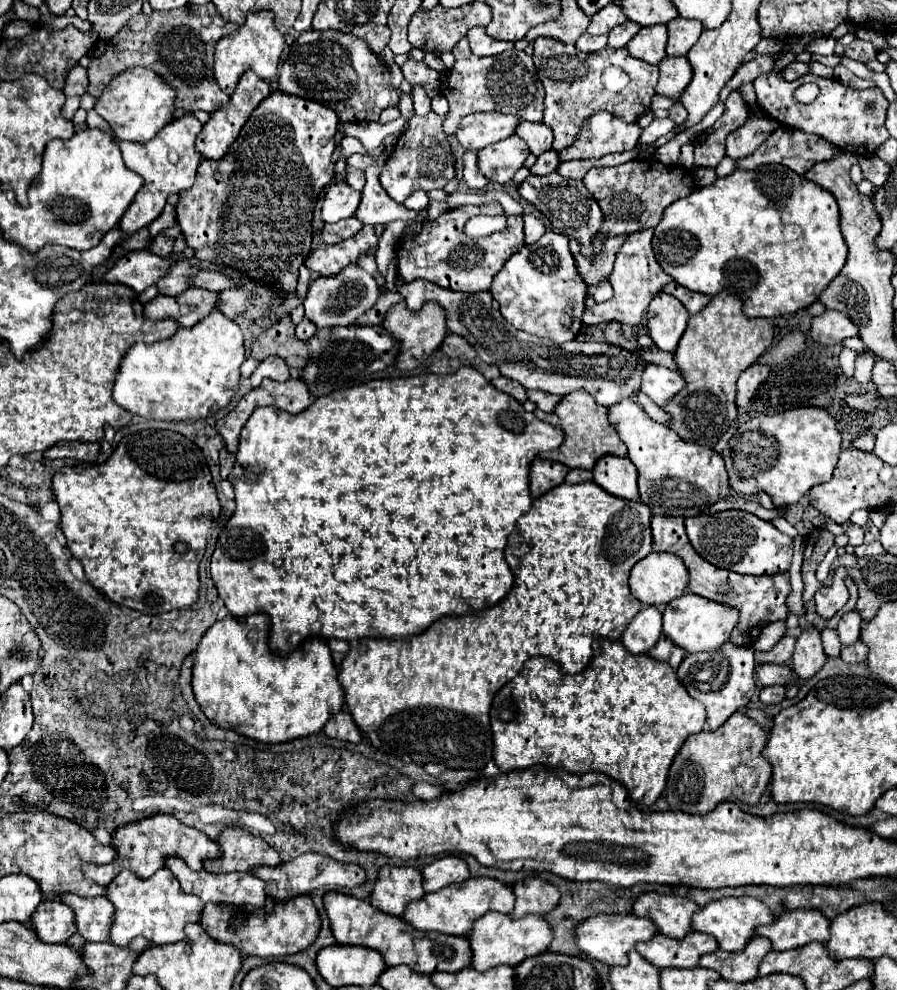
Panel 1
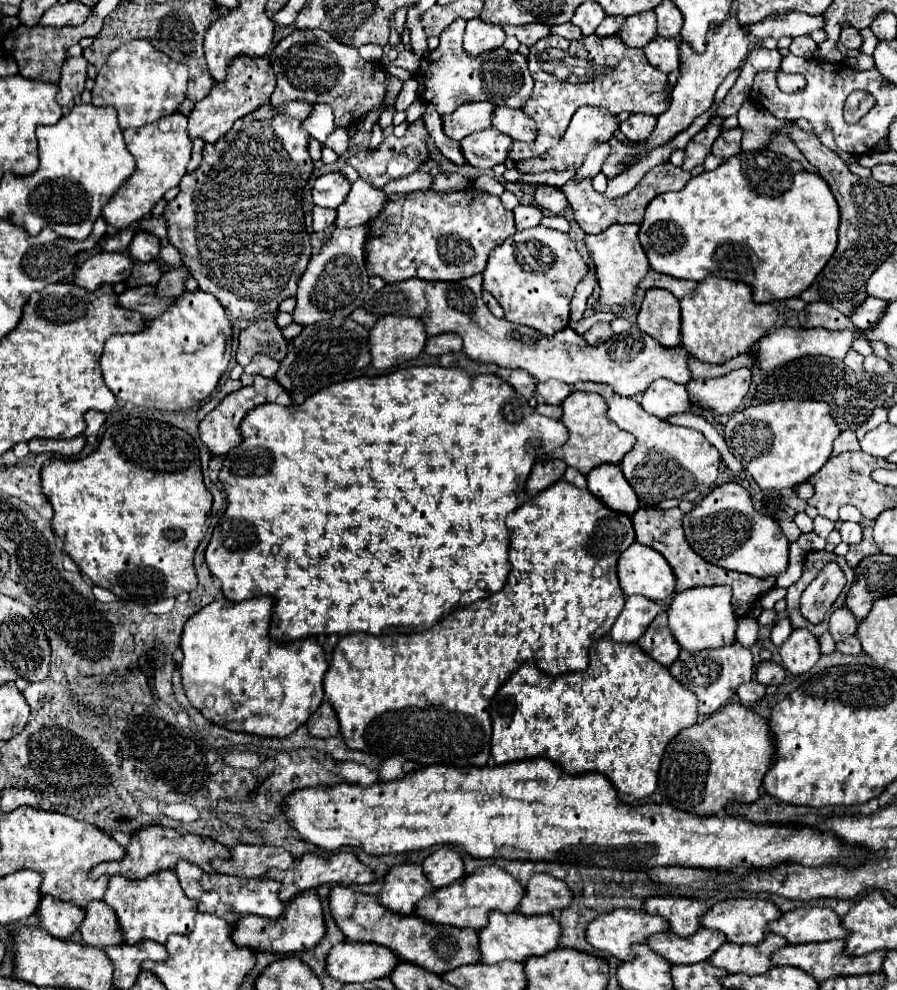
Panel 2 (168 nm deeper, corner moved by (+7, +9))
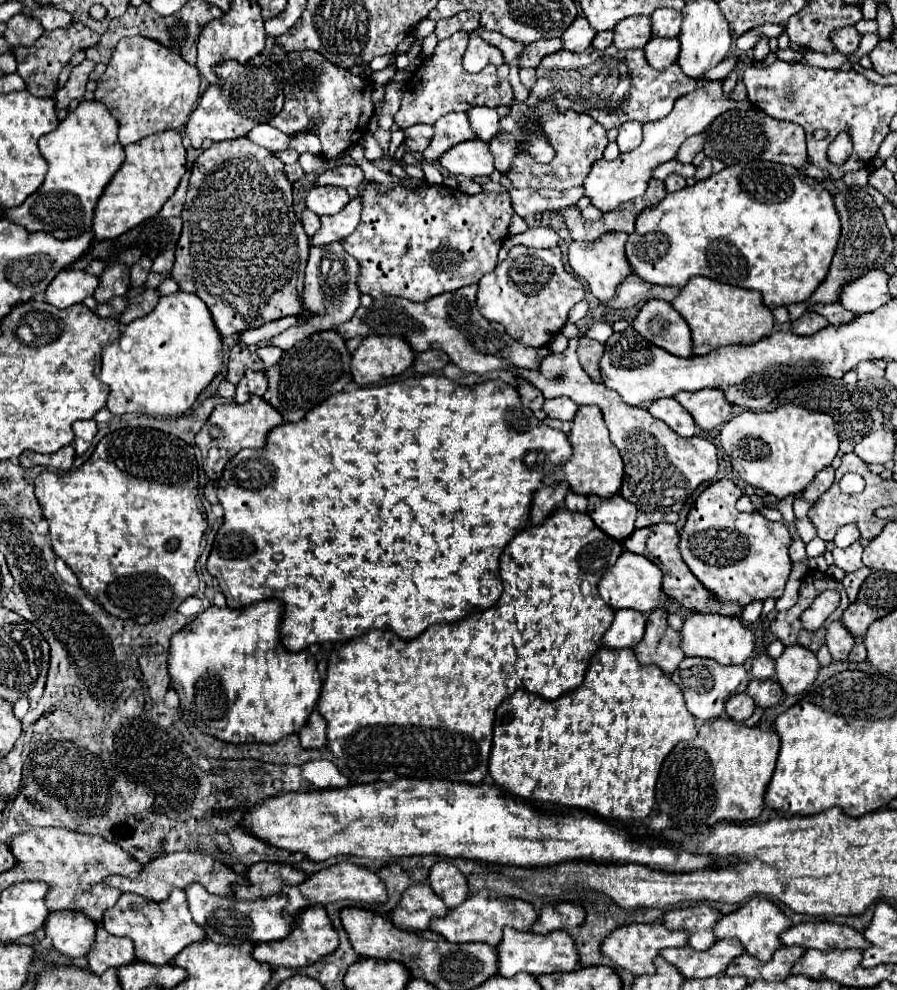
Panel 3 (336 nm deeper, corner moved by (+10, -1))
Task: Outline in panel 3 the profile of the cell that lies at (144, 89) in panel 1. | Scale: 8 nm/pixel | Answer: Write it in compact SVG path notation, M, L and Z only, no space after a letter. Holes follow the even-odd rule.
M130 36L122 38L112 54L112 60L98 80L94 92L120 126L120 144L134 144L150 134L164 130L178 130L186 124L190 112L196 108L200 94L200 72L188 64L180 54L162 46L156 40Z

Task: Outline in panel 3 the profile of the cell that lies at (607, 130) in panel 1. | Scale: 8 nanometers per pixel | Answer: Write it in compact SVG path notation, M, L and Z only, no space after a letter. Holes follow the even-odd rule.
M550 106L542 112L540 124L542 124L544 138L550 142L556 156L550 164L538 164L530 158L530 154L526 154L524 142L518 140L518 144L516 144L518 156L514 158L514 162L508 170L508 178L510 178L512 186L514 188L550 188L550 190L568 190L572 186L582 186L586 174L590 172L590 166L598 158L602 158L604 148L608 146L606 130L588 114L574 112L574 110L562 112L556 106Z

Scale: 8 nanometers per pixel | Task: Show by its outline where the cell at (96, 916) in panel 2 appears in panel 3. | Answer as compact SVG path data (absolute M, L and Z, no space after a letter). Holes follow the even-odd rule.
M102 926L98 928L98 946L94 946L94 954L90 954L88 964L94 974L104 974L108 968L120 968L136 962L134 944L130 938L116 938L108 934Z

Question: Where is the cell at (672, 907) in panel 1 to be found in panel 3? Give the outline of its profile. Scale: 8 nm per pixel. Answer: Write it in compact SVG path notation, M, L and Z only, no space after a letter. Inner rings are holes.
M708 904L674 908L664 914L664 924L670 930L690 932L688 946L692 946L694 950L708 950L716 942L712 928L718 920L720 920L720 912L710 908Z

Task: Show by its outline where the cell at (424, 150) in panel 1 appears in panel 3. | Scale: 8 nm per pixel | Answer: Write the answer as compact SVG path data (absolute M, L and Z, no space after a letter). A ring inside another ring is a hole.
M340 164L332 170L326 170L316 178L316 184L332 184L340 188L360 186L362 184L362 170L356 164Z

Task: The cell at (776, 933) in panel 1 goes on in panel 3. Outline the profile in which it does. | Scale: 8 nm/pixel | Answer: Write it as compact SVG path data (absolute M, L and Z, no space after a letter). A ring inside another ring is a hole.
M804 922L798 926L788 928L780 936L784 946L806 946L818 950L832 950L832 948L858 948L866 950L870 942L858 930L834 924L834 922Z

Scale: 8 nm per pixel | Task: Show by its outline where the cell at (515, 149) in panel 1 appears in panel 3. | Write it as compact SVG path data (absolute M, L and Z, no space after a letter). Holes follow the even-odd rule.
M470 140L460 142L458 146L446 150L442 158L438 160L444 170L448 170L454 176L490 176L494 172L494 158L488 150L488 142L482 140Z

